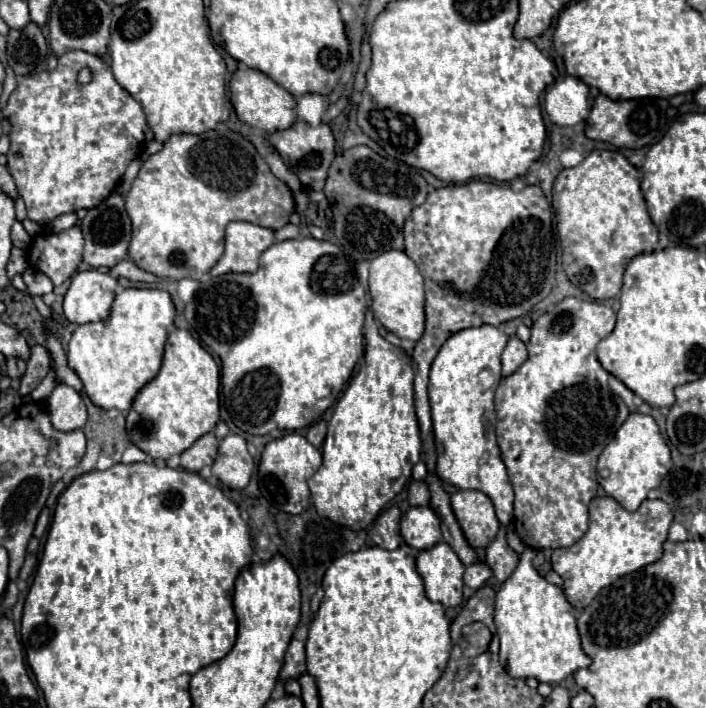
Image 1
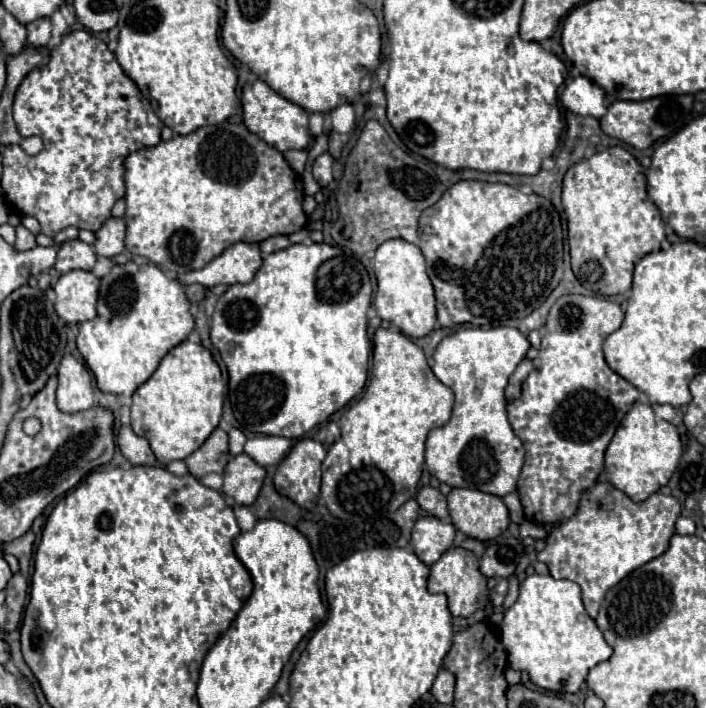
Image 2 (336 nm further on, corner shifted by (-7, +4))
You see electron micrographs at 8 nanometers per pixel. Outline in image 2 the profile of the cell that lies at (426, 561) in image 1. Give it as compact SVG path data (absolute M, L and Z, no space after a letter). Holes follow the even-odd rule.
M449 548L439 562L431 566L429 582L427 582L429 592L443 592L449 600L449 610L453 616L471 616L479 606L485 606L489 590L487 590L487 578L479 572L479 558L465 550L465 548Z

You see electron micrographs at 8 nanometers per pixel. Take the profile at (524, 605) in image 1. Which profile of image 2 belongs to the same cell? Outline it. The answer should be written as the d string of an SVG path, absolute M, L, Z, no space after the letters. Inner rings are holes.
M539 574L527 576L521 582L517 602L509 610L505 610L501 624L501 640L507 648L509 668L529 672L533 684L553 692L577 692L583 680L587 678L589 668L593 668L603 660L609 660L613 652L609 644L603 640L603 634L599 632L597 624L585 614L581 602L581 588L571 580L555 580L551 576L539 576Z

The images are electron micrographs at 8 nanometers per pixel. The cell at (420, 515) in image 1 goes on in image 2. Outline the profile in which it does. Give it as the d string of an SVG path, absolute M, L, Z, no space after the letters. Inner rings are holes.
M421 516L413 526L411 548L427 566L431 566L453 546L453 540L455 526L451 522L443 522L435 516Z

